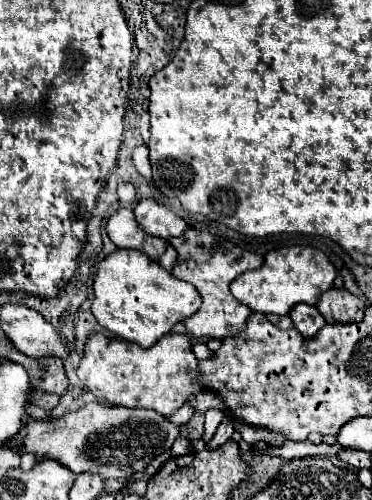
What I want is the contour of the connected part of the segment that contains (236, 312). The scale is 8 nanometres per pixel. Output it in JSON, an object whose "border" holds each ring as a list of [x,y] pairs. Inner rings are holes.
{"border":[[[186,229],[180,237],[172,237],[170,245],[178,251],[178,261],[172,269],[172,275],[192,283],[202,295],[202,307],[184,321],[188,333],[194,337],[224,339],[228,335],[238,335],[240,331],[244,331],[248,315],[252,311],[230,295],[230,283],[244,271],[258,269],[264,263],[264,257],[226,239],[216,239],[212,233],[200,229]]]}

